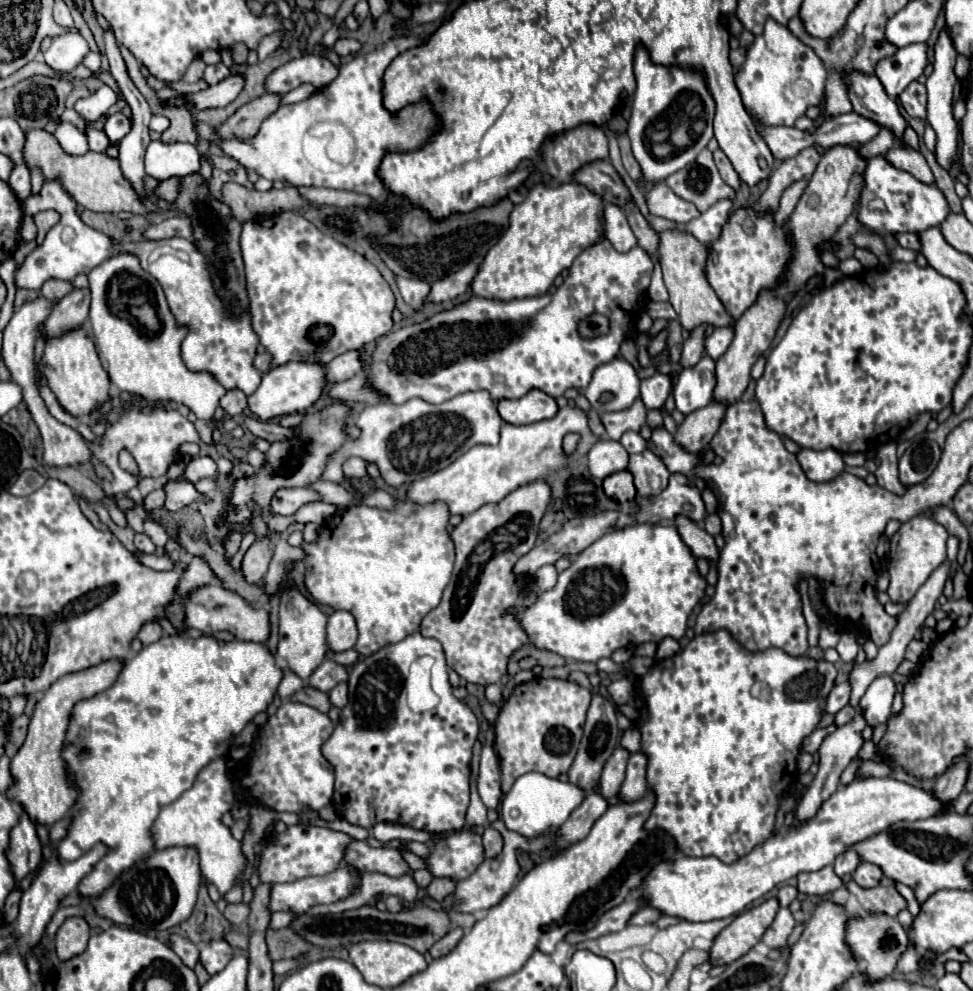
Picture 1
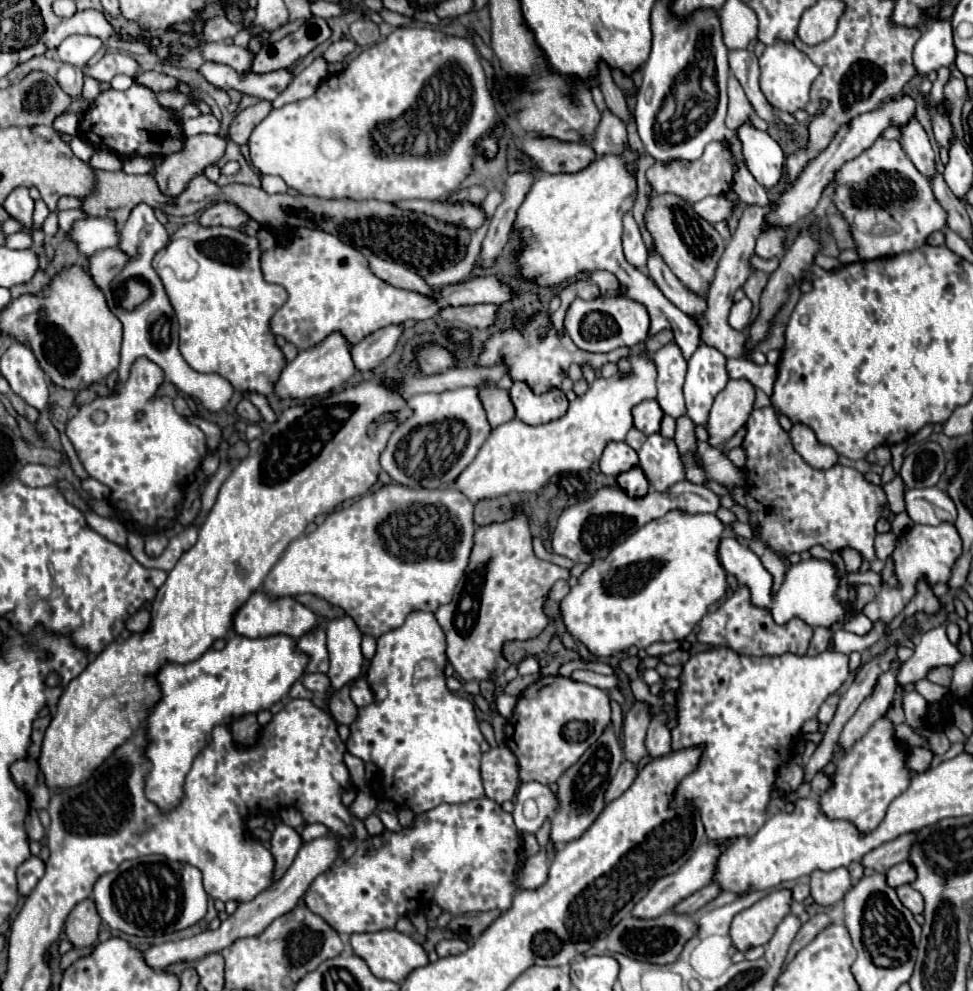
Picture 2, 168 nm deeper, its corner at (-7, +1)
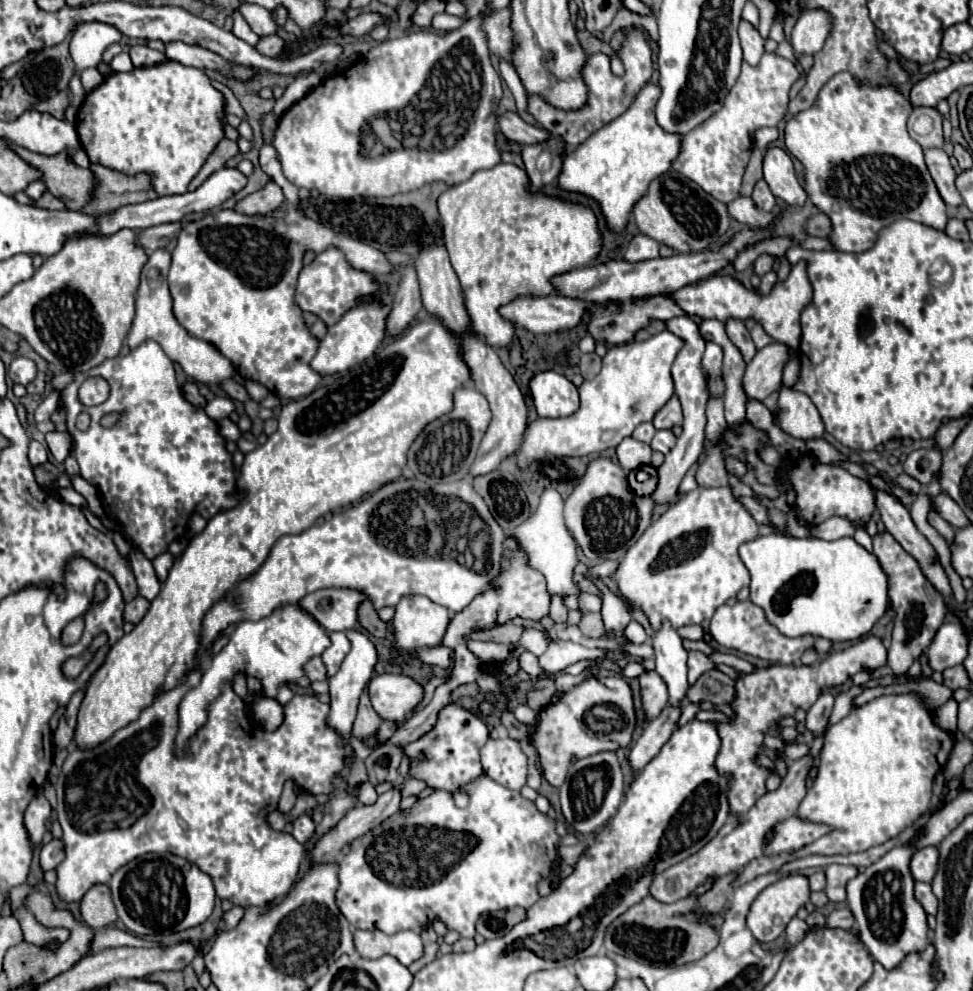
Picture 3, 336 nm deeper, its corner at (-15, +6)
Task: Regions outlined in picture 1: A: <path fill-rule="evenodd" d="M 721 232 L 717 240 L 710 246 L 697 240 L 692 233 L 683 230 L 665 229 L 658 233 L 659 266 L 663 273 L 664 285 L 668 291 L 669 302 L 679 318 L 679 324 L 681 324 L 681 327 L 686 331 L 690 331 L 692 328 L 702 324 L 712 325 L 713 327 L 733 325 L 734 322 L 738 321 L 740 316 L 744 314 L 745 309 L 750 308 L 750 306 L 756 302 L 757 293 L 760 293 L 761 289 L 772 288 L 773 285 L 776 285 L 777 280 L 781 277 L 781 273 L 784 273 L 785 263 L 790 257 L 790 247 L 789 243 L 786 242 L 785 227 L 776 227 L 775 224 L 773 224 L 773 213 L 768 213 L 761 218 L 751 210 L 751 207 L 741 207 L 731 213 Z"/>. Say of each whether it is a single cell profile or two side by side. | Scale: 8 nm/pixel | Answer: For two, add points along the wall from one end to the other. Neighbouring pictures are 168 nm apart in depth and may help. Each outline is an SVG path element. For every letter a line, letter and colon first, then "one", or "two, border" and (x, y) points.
A: two, border (709, 246), (709, 254), (704, 268), (705, 277), (726, 312), (734, 321)

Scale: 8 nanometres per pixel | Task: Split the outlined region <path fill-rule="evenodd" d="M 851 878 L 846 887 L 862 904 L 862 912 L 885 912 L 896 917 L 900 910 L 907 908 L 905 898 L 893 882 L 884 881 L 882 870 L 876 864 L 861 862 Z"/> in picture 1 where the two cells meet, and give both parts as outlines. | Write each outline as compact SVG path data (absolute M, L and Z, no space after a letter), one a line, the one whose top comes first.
M861 862L858 868L851 874L851 878L865 889L874 888L884 882L882 870L876 864Z
M851 879L846 887L850 894L858 898L864 913L885 912L888 916L896 917L900 910L907 908L907 901L896 890L893 882L884 881L879 886L865 889Z

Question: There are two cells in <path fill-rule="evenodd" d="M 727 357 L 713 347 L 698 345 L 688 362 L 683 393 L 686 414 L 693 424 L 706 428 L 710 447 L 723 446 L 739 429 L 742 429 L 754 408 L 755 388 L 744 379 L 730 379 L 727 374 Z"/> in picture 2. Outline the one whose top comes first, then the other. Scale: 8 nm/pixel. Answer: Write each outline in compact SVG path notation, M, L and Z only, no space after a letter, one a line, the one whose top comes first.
M703 344L689 359L683 393L686 414L693 424L706 425L715 397L730 381L727 361L721 351Z
M730 379L727 386L713 402L713 406L709 411L707 416L707 422L704 428L706 428L707 433L709 433L709 439L707 443L710 447L723 446L725 442L729 441L739 429L742 429L749 418L751 410L754 408L755 401L755 388L749 381L744 379Z

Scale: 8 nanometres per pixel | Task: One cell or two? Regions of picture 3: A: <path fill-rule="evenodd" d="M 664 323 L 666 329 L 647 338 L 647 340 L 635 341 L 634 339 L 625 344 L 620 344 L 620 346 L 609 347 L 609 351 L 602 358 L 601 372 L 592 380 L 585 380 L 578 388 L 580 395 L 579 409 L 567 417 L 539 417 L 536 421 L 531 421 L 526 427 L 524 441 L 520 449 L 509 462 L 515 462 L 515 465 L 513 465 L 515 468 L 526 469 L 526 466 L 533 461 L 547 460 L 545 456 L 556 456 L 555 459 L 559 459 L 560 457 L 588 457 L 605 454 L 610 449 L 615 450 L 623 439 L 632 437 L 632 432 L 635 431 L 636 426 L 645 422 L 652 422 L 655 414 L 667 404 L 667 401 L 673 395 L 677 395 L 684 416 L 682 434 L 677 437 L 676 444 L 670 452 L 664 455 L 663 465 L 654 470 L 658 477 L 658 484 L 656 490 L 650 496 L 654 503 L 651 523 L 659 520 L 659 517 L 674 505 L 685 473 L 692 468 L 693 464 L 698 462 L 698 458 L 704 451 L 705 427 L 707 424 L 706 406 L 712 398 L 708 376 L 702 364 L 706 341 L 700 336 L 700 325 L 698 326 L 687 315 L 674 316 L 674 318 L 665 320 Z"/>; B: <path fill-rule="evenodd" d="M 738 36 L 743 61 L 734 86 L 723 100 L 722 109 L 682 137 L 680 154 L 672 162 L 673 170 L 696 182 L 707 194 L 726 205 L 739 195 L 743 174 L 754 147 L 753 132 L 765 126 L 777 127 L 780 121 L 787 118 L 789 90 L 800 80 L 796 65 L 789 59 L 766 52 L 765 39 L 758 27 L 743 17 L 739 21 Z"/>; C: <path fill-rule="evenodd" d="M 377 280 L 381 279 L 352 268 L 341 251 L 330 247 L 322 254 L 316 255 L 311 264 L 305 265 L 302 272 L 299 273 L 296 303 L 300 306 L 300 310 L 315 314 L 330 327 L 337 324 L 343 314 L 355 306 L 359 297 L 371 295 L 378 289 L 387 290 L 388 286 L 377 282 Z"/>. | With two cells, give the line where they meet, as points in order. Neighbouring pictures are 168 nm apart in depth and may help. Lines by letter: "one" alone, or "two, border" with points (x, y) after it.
A: two, border (666, 329), (678, 335), (684, 342), (677, 352), (671, 367), (674, 394)
B: two, border (765, 52), (755, 65), (743, 59)
C: one

